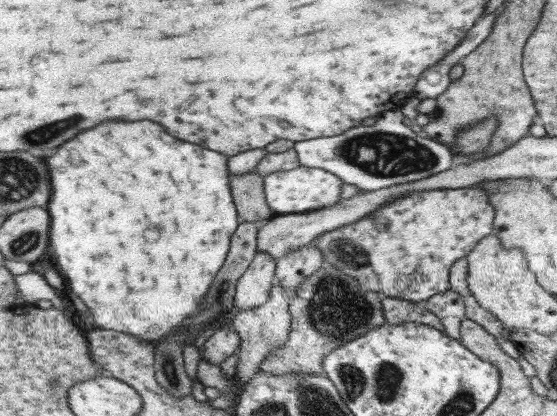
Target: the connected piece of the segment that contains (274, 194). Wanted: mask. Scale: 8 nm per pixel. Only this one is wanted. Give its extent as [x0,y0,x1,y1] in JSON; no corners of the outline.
[264,165,345,215]

